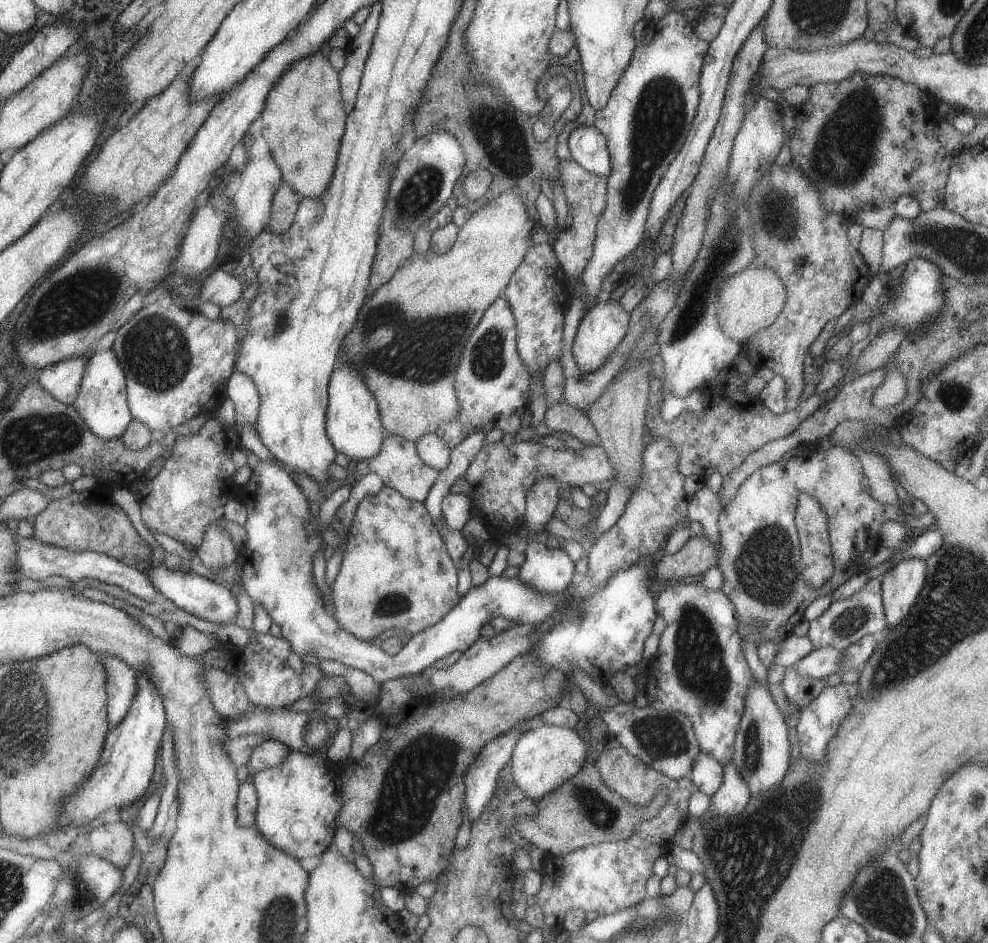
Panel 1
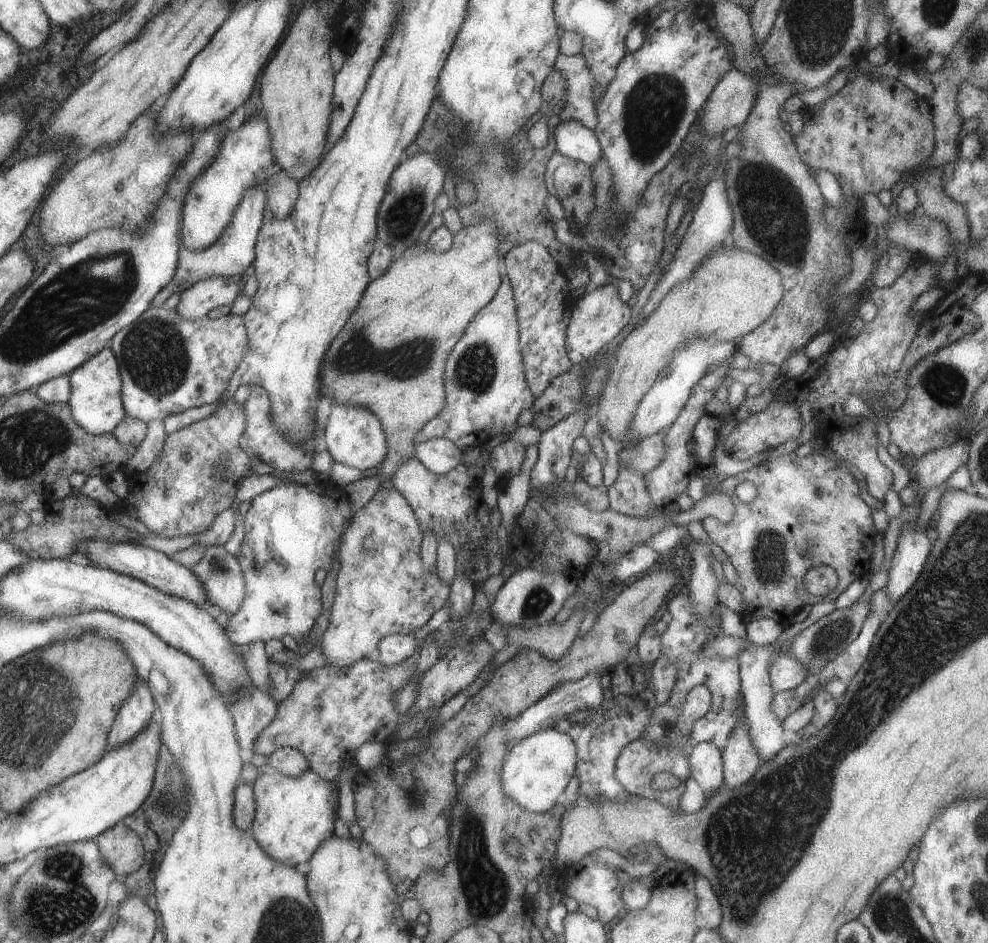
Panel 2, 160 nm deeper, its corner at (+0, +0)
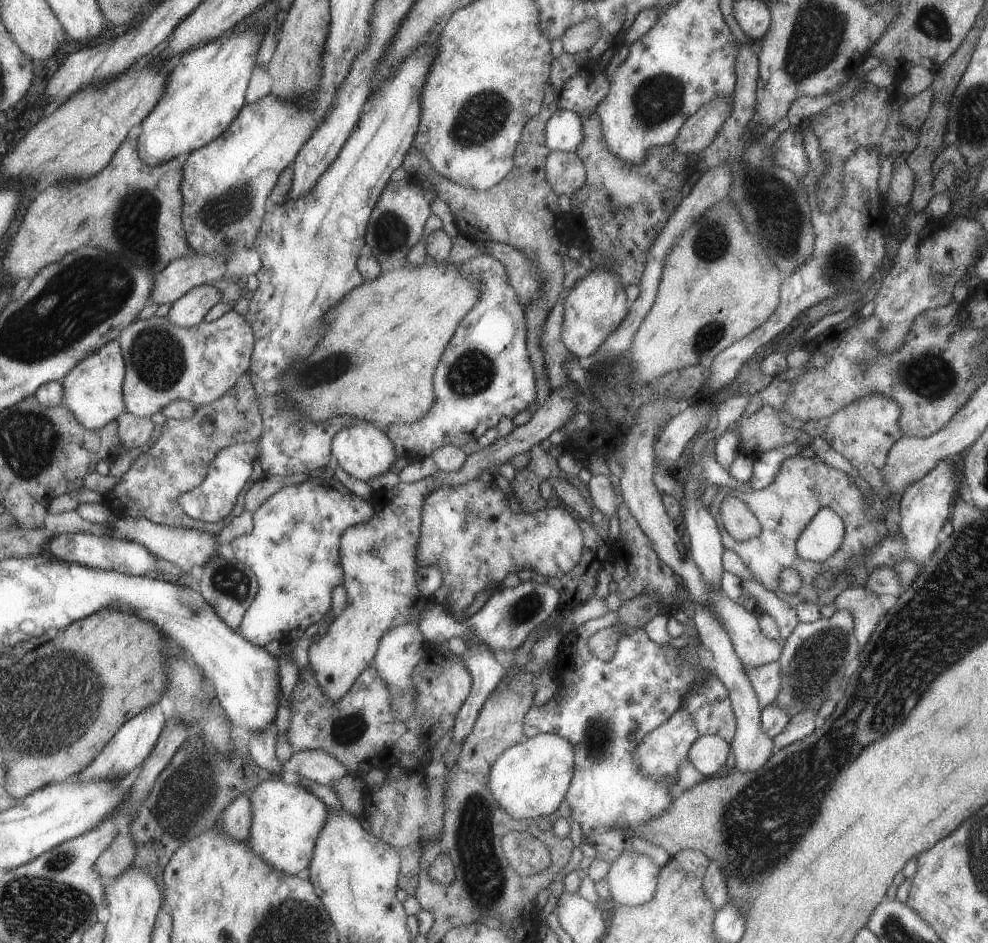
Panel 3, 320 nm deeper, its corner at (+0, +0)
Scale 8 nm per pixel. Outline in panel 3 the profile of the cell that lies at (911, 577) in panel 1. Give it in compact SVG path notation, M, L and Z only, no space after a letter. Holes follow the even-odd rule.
M941 460L933 470L924 478L913 482L903 490L901 500L899 500L899 534L903 538L903 548L907 550L907 558L912 562L923 562L929 558L933 550L937 548L937 533L941 530L943 524L950 518L952 505L956 498L957 476L952 460Z

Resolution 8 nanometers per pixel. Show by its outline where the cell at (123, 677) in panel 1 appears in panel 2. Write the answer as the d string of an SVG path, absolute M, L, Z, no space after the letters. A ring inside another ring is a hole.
M135 678L135 686L115 714L115 720L107 732L106 751L113 750L119 744L129 742L139 730L147 726L151 714L157 710L146 684Z

